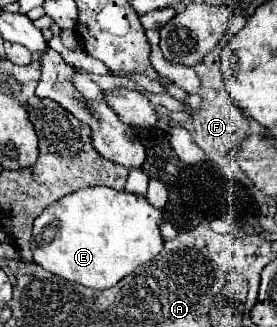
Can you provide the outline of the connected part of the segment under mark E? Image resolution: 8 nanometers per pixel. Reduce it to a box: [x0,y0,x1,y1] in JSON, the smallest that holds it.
[31,186,163,290]

